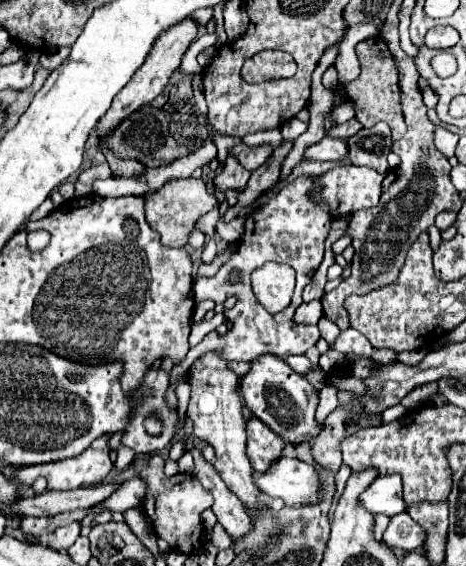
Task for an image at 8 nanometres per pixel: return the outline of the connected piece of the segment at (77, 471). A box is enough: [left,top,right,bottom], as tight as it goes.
[17,435,113,491]

